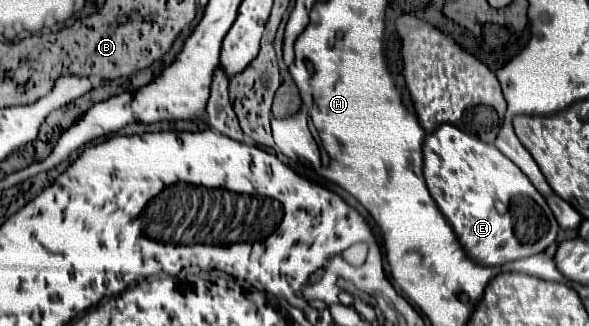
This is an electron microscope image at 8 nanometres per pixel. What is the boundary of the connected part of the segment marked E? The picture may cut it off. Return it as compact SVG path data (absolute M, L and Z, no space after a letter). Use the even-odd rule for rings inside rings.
M443 124L433 134L427 134L423 162L425 182L433 200L451 224L467 256L477 264L501 266L545 252L555 242L559 224L547 200L493 144L481 142L453 124ZM495 200L507 206L505 214L495 210Z

